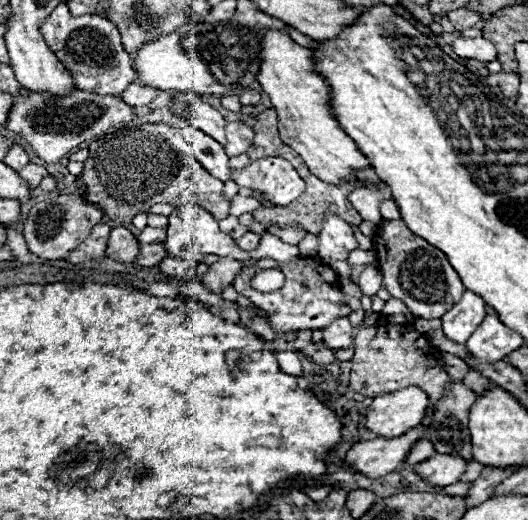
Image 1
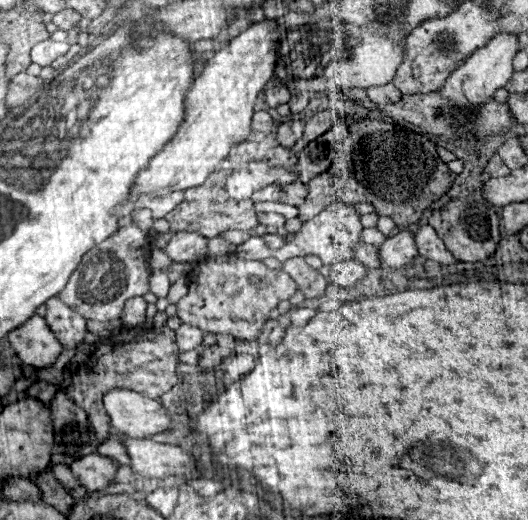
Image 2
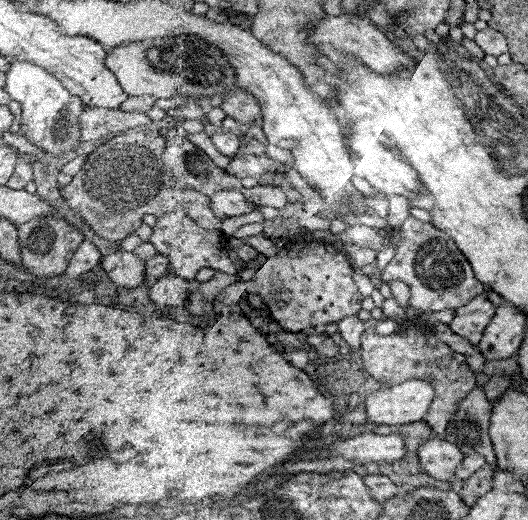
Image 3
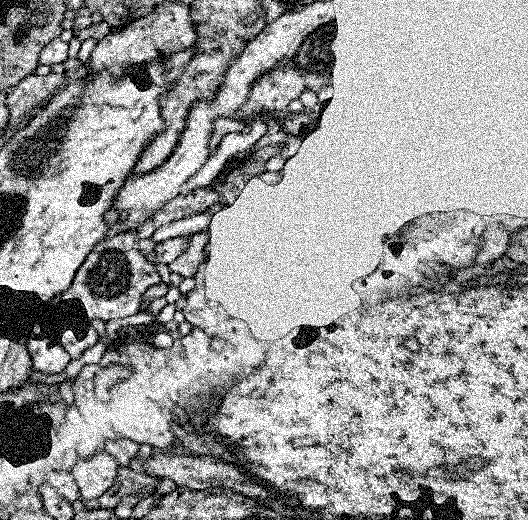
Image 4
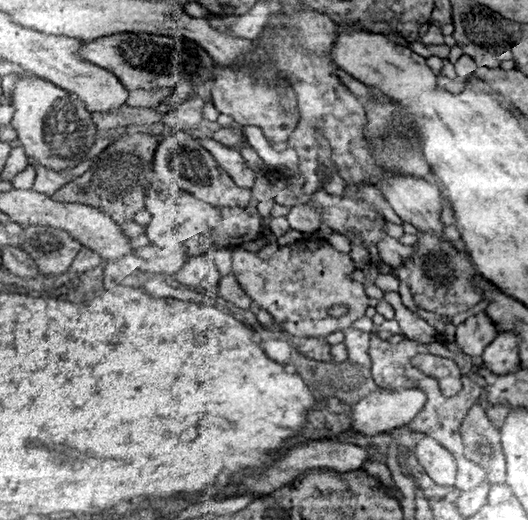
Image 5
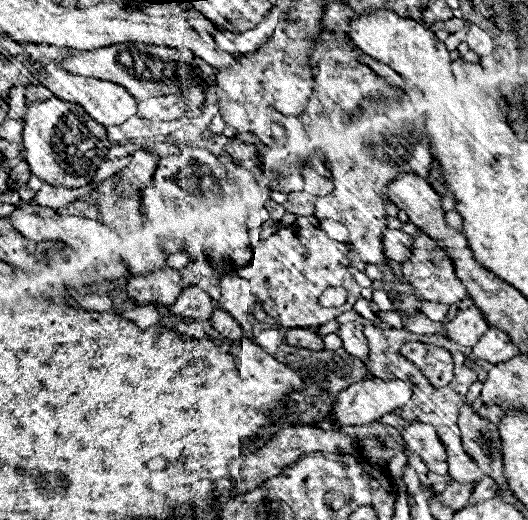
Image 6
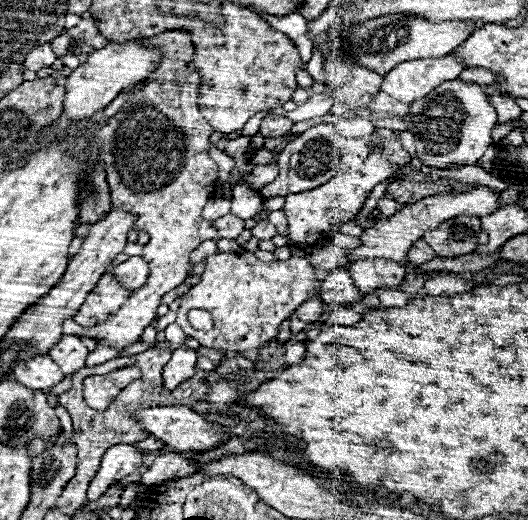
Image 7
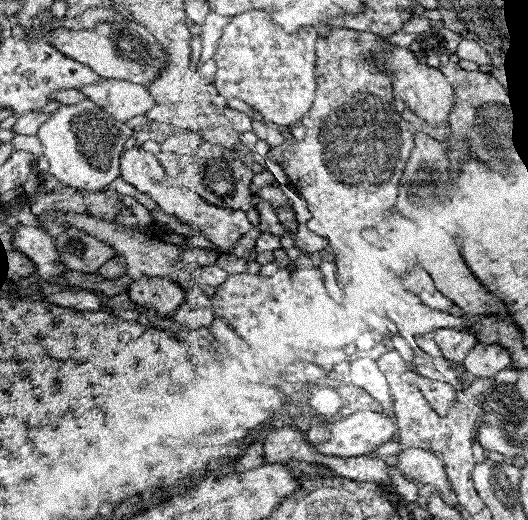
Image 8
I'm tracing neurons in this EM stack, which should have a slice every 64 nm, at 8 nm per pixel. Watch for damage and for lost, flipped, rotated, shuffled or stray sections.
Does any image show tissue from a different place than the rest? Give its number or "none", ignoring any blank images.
none

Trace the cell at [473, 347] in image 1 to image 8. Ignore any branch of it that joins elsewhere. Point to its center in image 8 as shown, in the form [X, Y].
[485, 360]

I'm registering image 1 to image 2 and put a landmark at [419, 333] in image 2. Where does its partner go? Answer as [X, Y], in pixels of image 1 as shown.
[108, 333]

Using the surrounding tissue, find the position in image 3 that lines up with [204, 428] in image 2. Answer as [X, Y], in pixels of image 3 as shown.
[335, 415]

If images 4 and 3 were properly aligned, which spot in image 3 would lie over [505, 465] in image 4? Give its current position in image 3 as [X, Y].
[2, 474]

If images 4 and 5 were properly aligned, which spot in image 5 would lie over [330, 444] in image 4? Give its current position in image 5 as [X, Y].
[205, 429]

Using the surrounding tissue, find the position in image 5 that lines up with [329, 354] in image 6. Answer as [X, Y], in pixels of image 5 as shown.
[336, 366]

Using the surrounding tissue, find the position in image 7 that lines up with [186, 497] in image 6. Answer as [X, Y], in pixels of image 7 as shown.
[348, 479]

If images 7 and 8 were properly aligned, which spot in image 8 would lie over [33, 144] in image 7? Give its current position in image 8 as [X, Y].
[476, 139]

